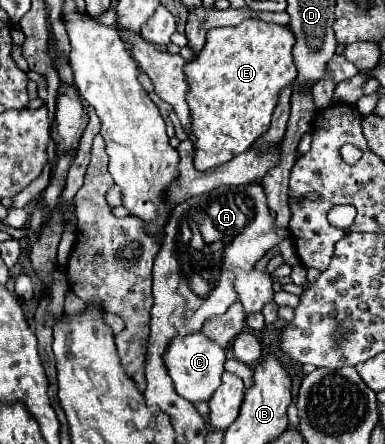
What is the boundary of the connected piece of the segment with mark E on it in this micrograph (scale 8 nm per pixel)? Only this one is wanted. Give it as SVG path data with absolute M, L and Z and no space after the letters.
M246 19L236 27L218 27L208 31L206 45L194 57L194 61L184 67L184 75L188 79L188 107L192 117L192 133L196 137L194 167L198 171L206 171L230 161L238 153L244 153L248 147L252 147L254 141L260 139L264 131L268 131L268 123L278 103L280 89L296 79L292 47L294 35L288 27L266 23L260 19Z

